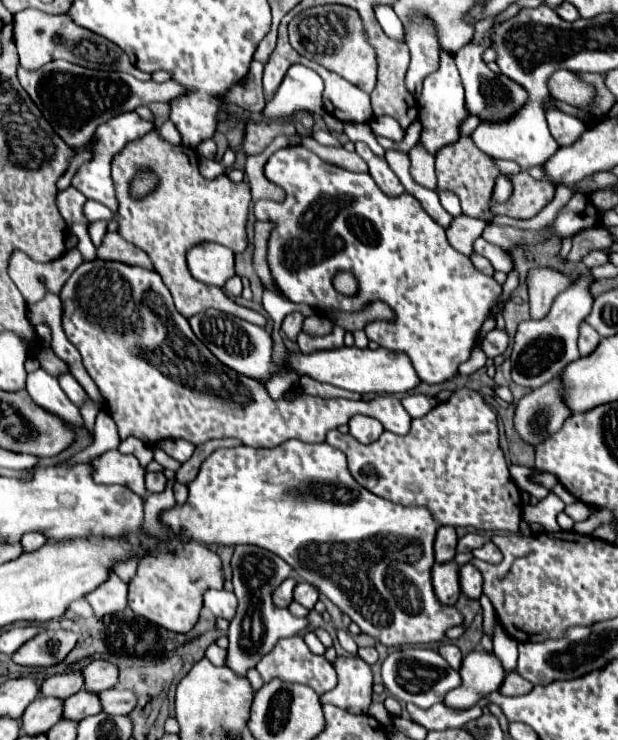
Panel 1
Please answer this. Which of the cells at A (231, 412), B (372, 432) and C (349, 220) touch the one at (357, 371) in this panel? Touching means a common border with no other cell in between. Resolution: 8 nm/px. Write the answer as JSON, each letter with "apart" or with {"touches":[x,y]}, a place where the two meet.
{"A":{"touches":[389,394]},"B":"apart","C":{"touches":[408,358]}}

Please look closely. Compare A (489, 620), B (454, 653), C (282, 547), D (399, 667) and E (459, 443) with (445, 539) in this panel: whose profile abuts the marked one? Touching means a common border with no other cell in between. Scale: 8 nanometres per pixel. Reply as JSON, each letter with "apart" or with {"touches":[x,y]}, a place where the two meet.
{"A":"apart","B":"apart","C":{"touches":[433,543]},"D":"apart","E":{"touches":[448,525]}}

